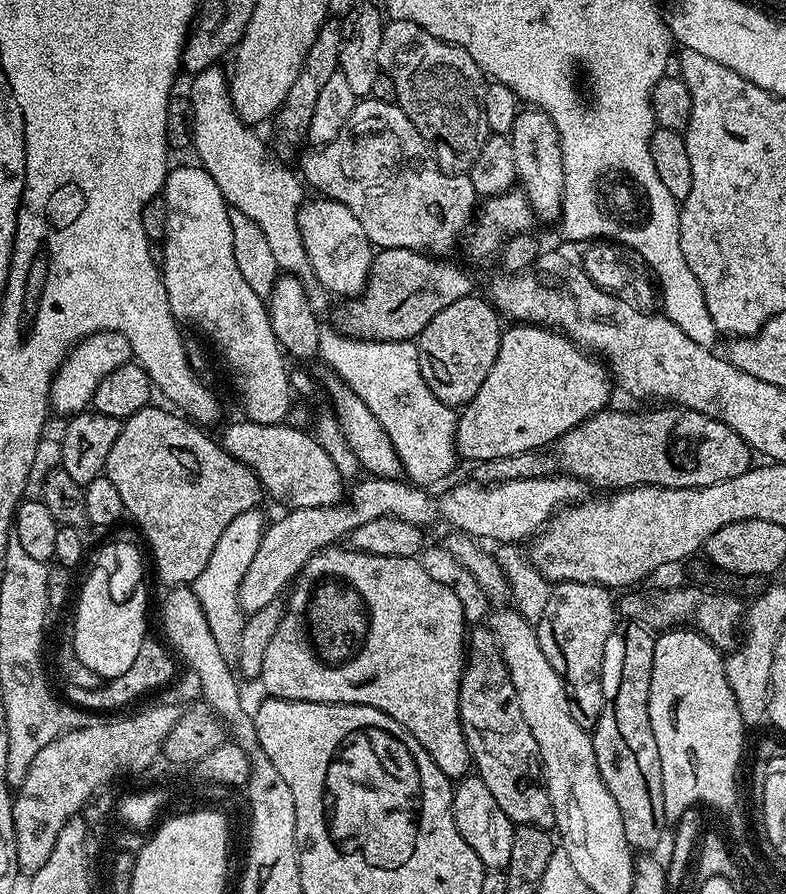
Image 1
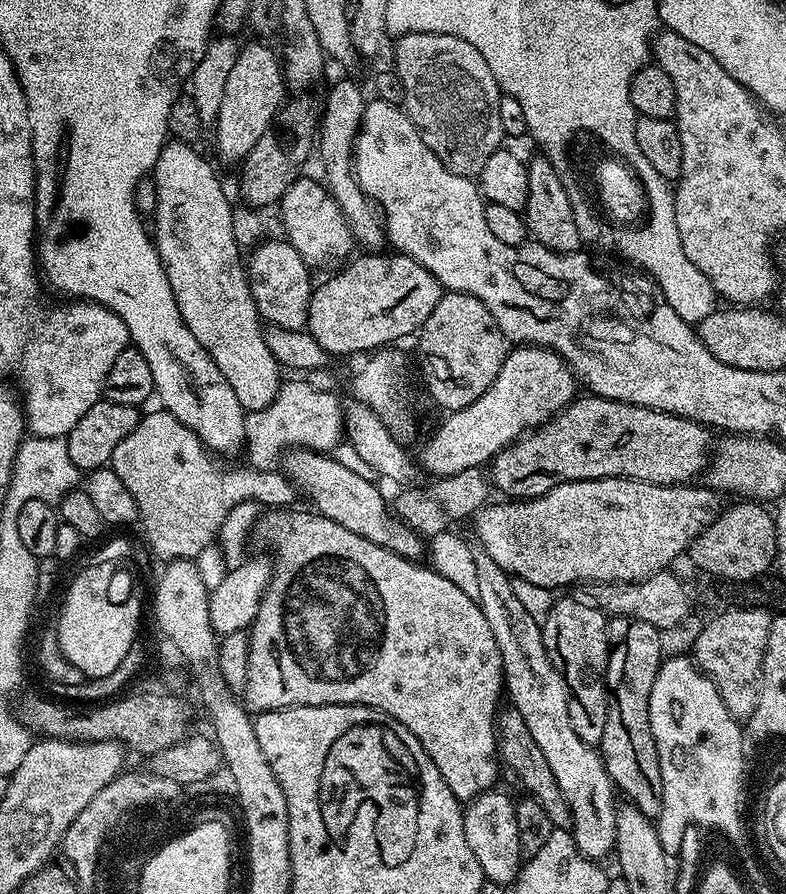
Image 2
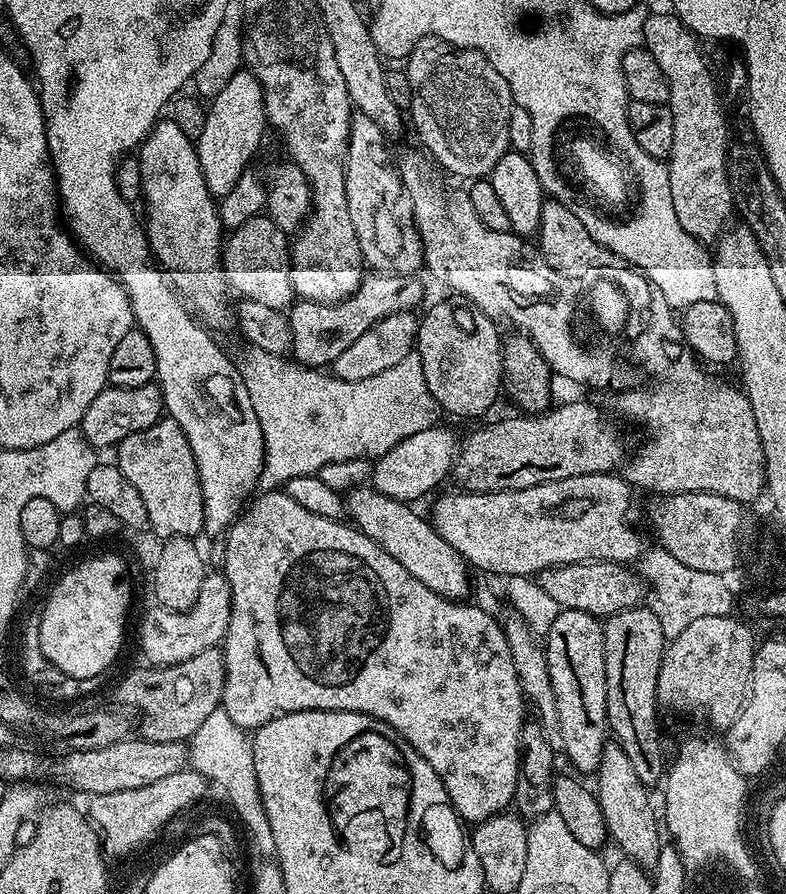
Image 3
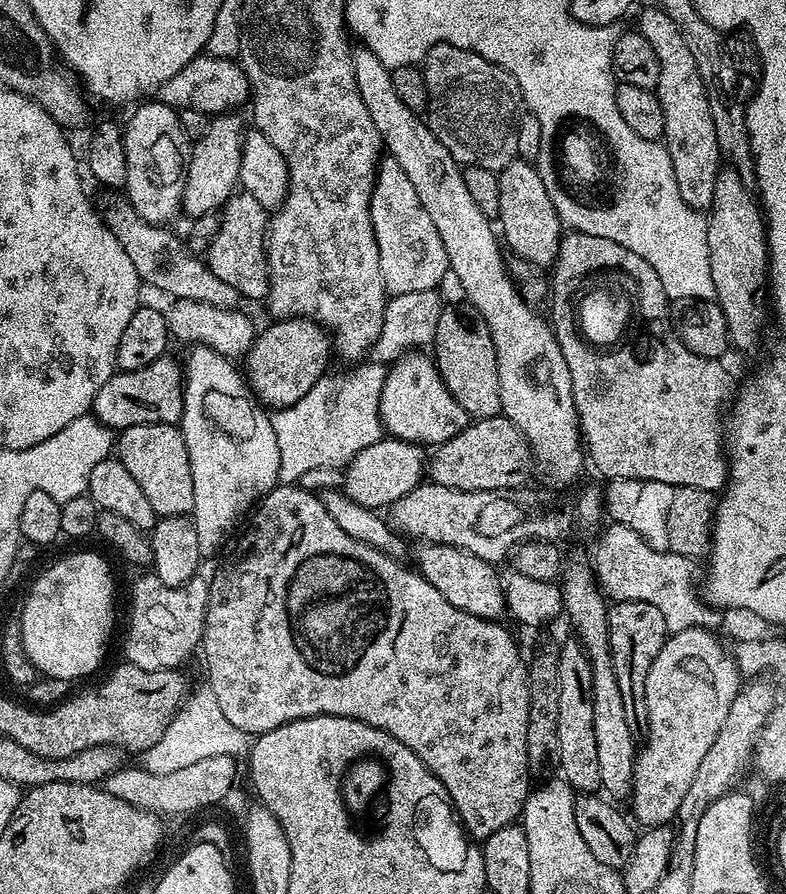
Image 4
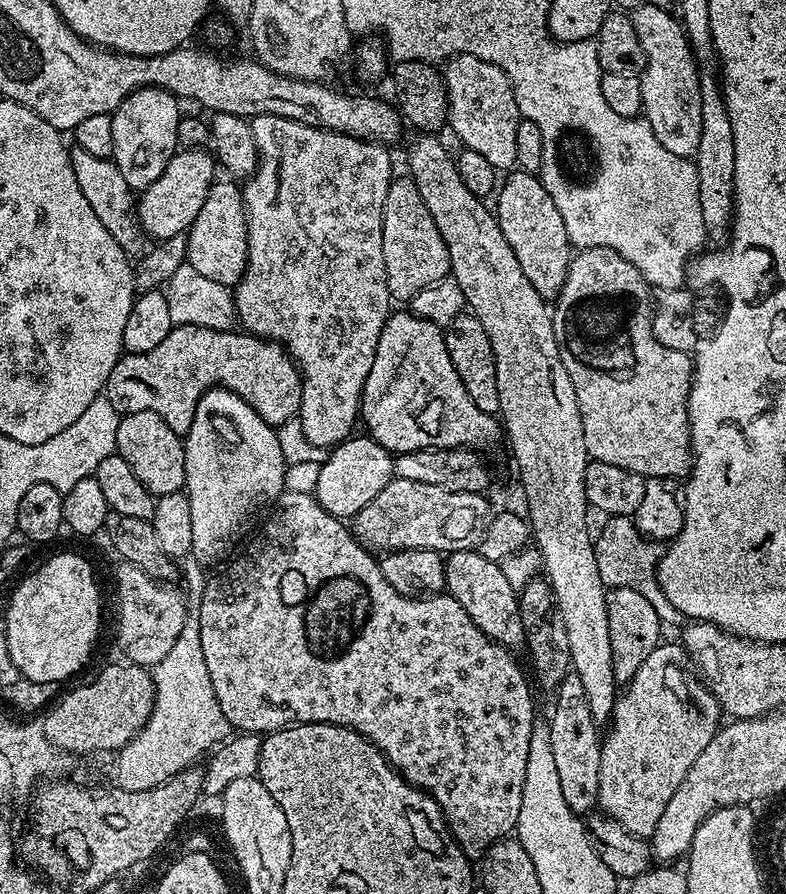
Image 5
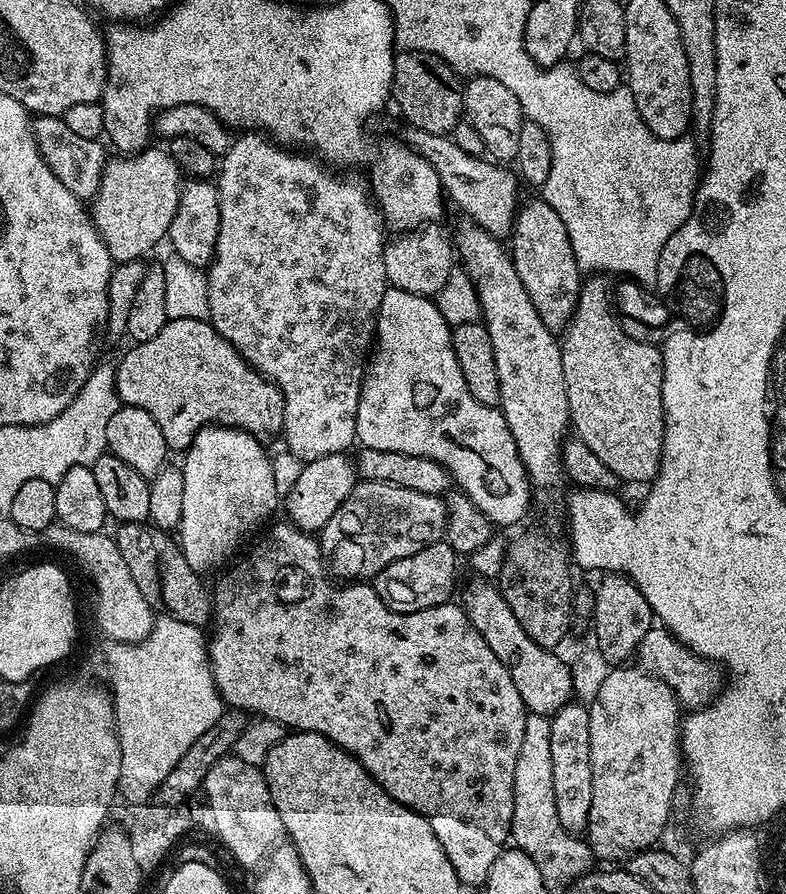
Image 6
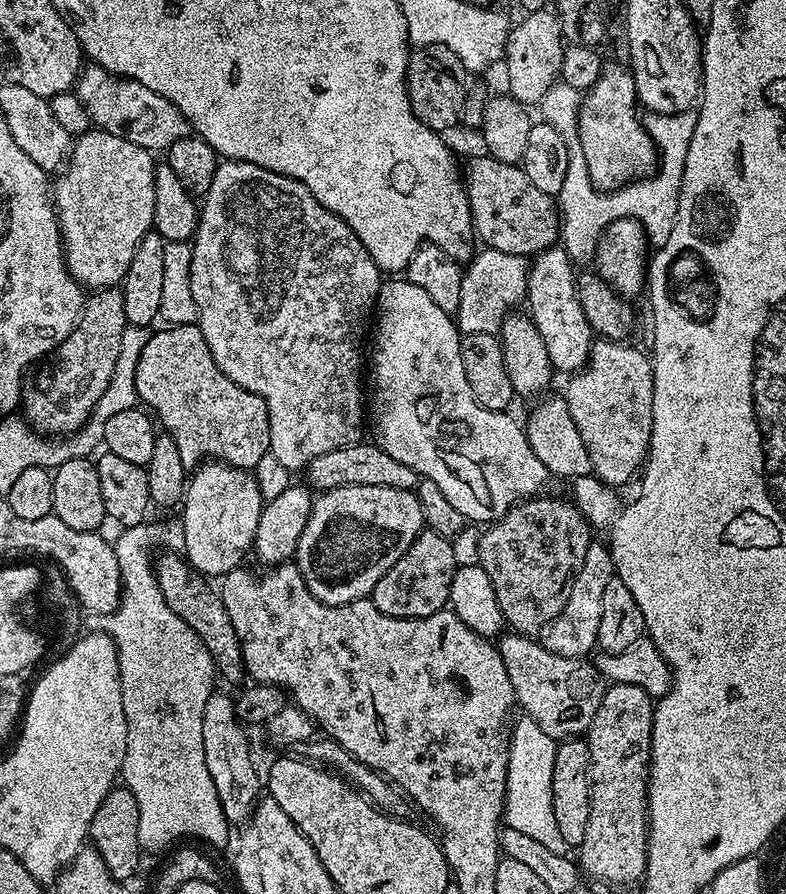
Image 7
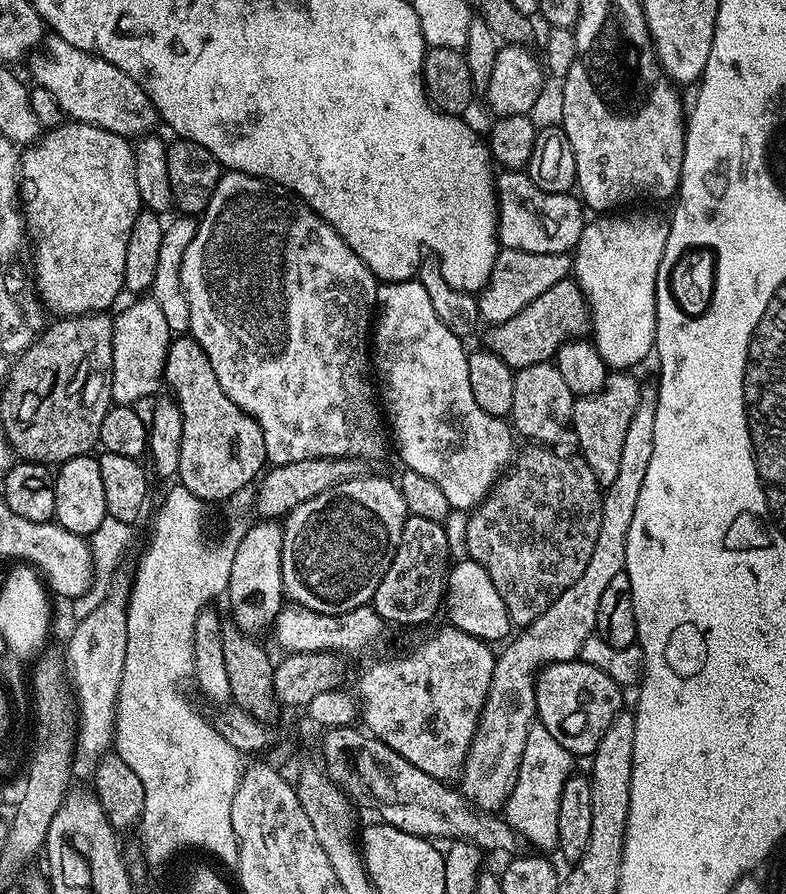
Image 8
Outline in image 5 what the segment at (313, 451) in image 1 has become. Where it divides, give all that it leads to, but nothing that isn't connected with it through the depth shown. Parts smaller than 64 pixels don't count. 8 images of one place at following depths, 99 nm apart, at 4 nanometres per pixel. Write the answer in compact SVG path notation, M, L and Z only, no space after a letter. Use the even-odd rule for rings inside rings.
M467 548L447 553L444 569L444 587L447 595L453 596L458 606L462 606L462 610L470 614L470 622L474 622L474 626L478 626L482 634L486 634L495 644L509 650L525 647L518 590L510 585L497 561L486 558L479 550Z

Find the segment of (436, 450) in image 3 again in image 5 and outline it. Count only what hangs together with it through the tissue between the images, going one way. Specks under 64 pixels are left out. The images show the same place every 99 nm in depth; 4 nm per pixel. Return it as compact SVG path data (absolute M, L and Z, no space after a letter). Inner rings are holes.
M353 434L335 445L320 465L321 474L314 495L331 516L355 518L394 478L394 456L367 434Z

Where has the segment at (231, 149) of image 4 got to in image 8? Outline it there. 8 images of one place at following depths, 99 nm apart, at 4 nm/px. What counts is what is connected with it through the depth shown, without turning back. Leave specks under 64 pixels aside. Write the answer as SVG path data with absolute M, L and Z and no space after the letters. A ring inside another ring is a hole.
M65 122L57 128L49 128L31 146L23 149L18 160L18 195L22 201L22 215L34 249L34 283L40 303L49 313L58 312L61 317L81 316L84 313L103 313L125 291L124 271L126 270L126 242L130 242L130 230L134 227L134 218L142 211L138 182L134 178L134 148L125 137L110 130L102 130L93 124Z

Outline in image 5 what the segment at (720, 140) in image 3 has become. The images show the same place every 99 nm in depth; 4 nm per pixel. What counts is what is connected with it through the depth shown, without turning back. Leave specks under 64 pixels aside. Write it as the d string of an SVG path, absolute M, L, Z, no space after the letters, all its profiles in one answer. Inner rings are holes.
M638 6L630 12L632 25L648 59L643 72L639 73L644 99L642 116L654 130L658 142L666 146L666 150L692 158L700 142L700 70L683 23L670 13L668 8L658 6Z

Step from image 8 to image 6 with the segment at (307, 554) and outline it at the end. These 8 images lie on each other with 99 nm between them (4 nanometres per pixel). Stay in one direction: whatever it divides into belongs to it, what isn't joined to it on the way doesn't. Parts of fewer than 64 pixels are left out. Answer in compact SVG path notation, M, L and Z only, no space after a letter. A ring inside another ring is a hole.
M364 480L357 483L356 488L346 498L346 502L342 502L342 506L338 506L338 510L330 518L330 522L326 522L326 526L320 529L318 539L320 542L320 553L324 556L325 565L333 577L340 582L368 582L377 576L384 568L391 568L392 564L398 558L410 558L410 554L418 554L418 550L422 550L431 544L439 544L445 539L448 531L448 509L445 501L438 496L430 494L422 494L418 490L406 490L399 488L393 484L386 482L374 482L373 480Z

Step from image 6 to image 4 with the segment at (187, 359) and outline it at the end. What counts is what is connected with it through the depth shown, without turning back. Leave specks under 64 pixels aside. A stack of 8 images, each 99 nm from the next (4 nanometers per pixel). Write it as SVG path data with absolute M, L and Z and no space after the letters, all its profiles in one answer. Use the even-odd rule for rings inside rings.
M292 316L288 320L276 320L269 328L259 329L256 341L248 351L246 379L253 396L261 405L272 410L289 408L296 404L329 371L328 359L333 359L332 337L328 329ZM168 354L159 356L150 366L142 366L142 370L113 372L92 403L96 419L113 430L143 424L179 425L184 409L184 374L181 365L170 357Z

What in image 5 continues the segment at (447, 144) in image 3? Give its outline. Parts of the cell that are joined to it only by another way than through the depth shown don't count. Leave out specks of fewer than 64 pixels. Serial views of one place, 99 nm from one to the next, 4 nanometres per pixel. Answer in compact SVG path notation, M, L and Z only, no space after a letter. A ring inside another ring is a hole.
M474 54L451 57L443 69L448 91L447 123L465 147L476 149L497 170L511 169L517 163L520 107L510 78L498 66Z

